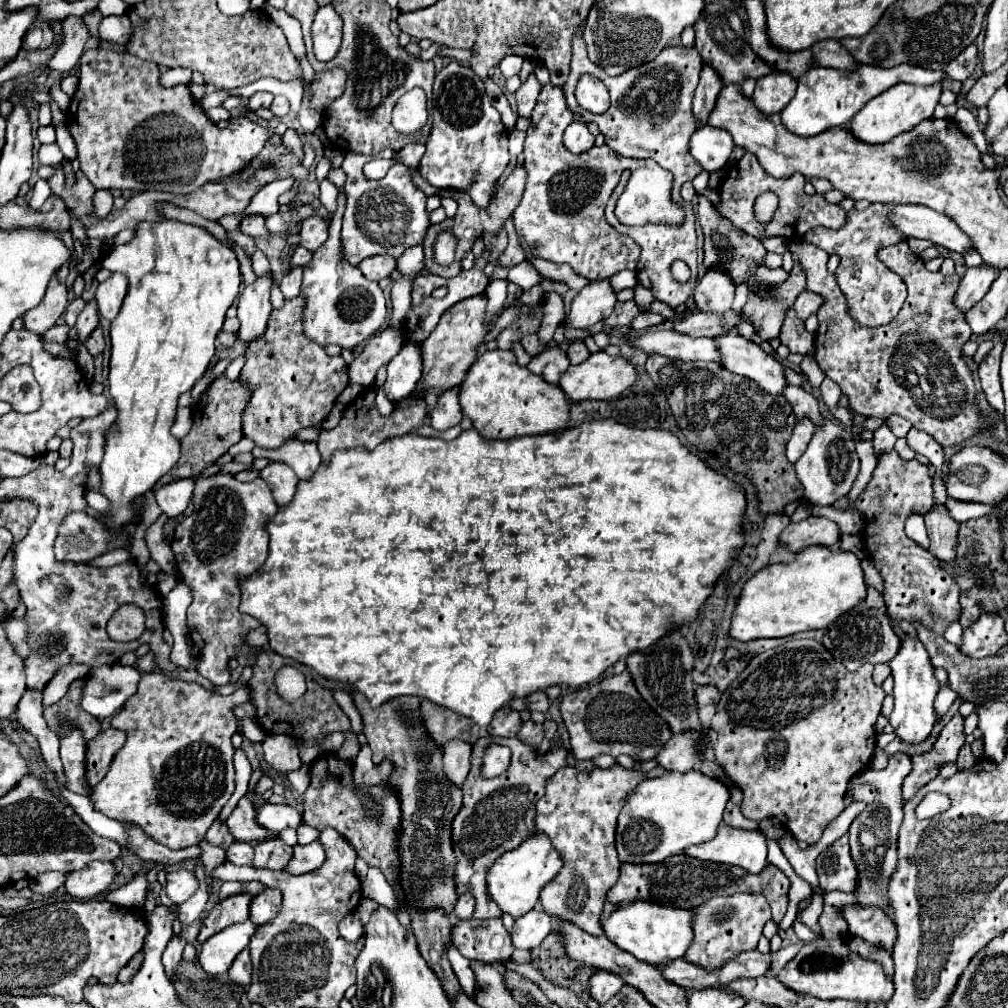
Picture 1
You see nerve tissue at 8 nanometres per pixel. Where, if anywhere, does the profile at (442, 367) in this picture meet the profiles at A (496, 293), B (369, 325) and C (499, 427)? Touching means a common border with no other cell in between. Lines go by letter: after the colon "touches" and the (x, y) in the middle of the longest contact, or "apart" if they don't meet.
A: touches (486, 306)
B: apart
C: touches (468, 371)

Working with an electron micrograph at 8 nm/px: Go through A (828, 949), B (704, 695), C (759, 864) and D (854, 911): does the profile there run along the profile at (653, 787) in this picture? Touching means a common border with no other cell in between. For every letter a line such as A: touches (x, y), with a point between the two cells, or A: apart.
A: apart
B: apart
C: touches (704, 841)
D: apart

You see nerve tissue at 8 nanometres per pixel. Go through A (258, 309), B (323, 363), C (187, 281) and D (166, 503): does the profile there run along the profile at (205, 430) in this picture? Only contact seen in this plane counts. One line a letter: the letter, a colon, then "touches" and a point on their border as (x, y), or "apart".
A: apart
B: touches (246, 405)
C: touches (172, 465)
D: touches (173, 480)

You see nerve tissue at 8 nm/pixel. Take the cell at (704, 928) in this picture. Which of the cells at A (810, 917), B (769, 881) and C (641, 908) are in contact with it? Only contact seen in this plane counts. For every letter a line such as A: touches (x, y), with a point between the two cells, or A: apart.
A: apart
B: touches (766, 900)
C: touches (693, 932)

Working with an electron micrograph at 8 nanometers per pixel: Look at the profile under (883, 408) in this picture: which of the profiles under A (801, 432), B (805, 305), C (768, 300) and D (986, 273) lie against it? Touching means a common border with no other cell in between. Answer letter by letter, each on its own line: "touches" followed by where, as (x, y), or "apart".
A: apart
B: touches (818, 294)
C: touches (805, 276)
D: touches (953, 299)

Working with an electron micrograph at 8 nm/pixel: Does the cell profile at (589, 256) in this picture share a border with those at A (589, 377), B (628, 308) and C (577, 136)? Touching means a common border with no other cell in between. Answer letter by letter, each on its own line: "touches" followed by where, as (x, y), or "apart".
A: apart
B: apart
C: touches (566, 147)

